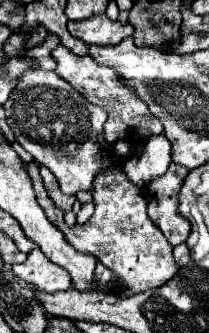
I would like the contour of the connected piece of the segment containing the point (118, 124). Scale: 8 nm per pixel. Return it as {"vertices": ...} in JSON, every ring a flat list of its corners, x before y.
{"vertices":[[59,46,53,50,53,58,57,60,57,68,55,72,59,72,59,76,63,76,77,92,81,92,91,104,101,106,107,112,107,126,105,126,105,140,113,146,117,140,129,140,129,144,139,144,145,142,149,136,155,134,163,134,163,128,159,122,155,122,155,128,143,128,143,122,149,120,153,114,149,112,147,104,135,94,133,88,125,86,117,72,111,66,101,66,97,64,91,54,85,56,77,56,73,54,69,48]]}

